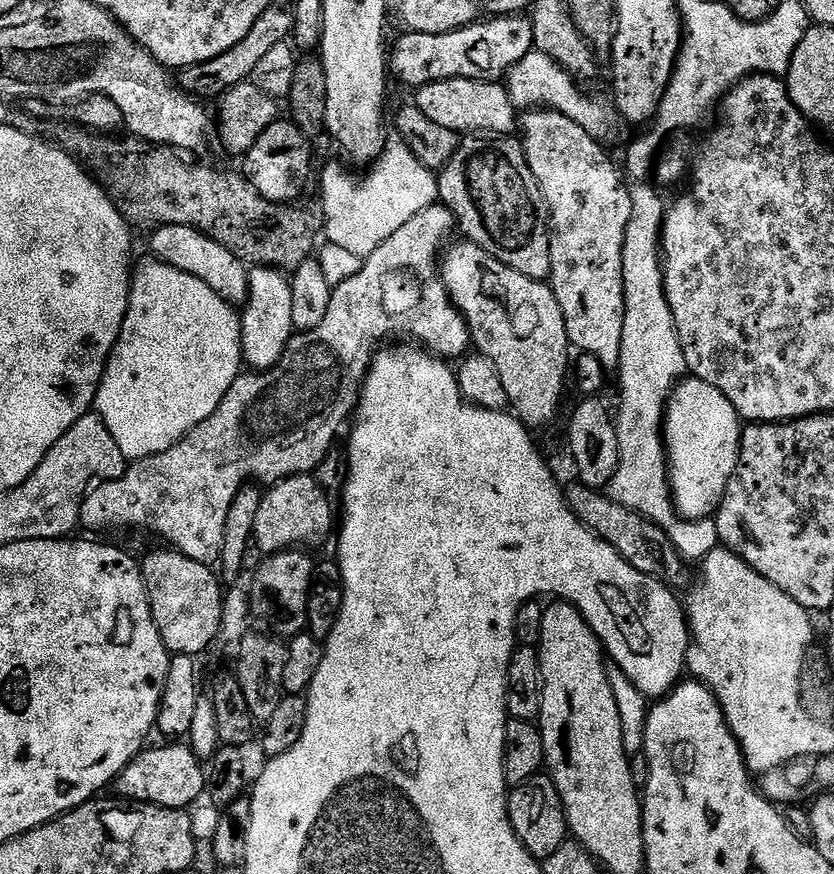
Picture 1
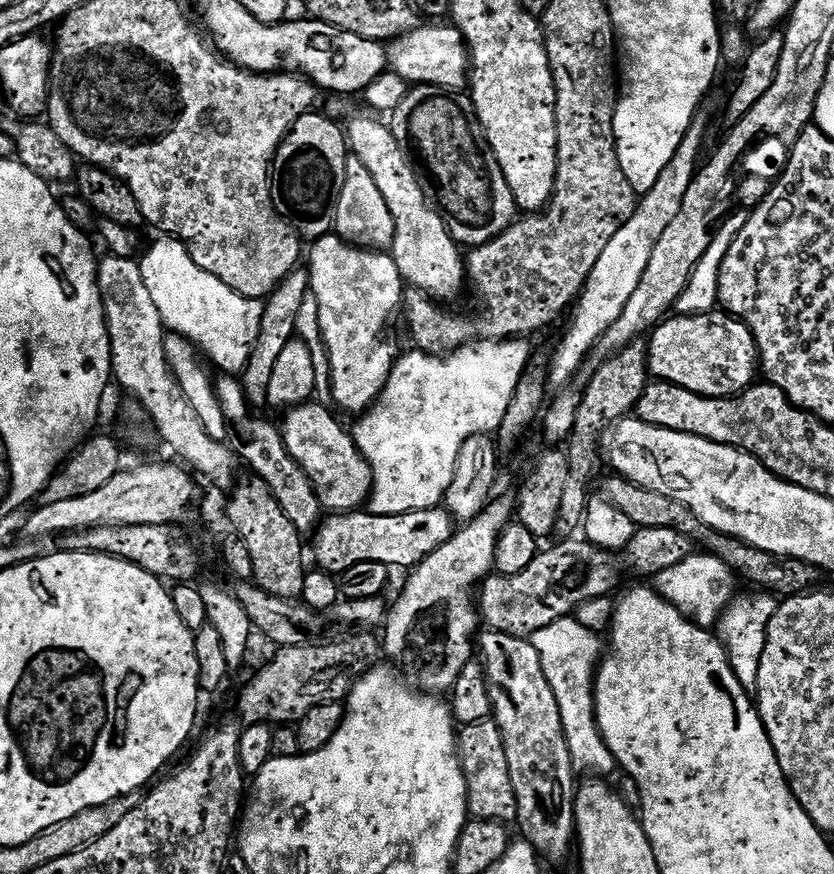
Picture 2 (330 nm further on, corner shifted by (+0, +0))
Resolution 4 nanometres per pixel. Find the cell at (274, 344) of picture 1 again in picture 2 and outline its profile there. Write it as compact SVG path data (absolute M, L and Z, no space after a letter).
M317 402L297 404L287 413L282 423L282 431L286 450L293 456L294 462L302 468L319 493L320 503L329 513L354 512L363 509L372 495L372 467L360 451L356 449L356 441L348 432Z

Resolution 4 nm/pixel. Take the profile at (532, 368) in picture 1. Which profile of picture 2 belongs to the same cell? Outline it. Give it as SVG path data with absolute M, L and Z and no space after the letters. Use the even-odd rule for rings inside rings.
M375 115L356 116L346 124L346 135L351 155L357 156L370 170L374 186L386 198L390 214L394 218L396 233L390 249L390 255L398 266L400 276L411 287L425 292L437 302L456 300L466 288L466 260L461 245L448 233L444 217L425 196L412 161L408 159L405 148L394 138L391 127ZM376 119L376 120L375 120ZM461 252L461 256L460 256Z

